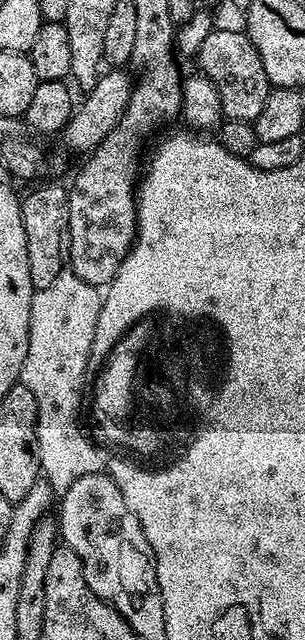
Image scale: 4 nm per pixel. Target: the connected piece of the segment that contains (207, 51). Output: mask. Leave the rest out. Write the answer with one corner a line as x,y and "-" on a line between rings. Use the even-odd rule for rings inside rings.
216,27
209,38
201,42
197,63
198,71
208,76
217,86
224,117
227,120
255,121
257,114
261,114
265,98
269,98
273,85
265,74
265,66
261,66
261,54
257,54
257,46
253,46
246,31
234,32
231,28

